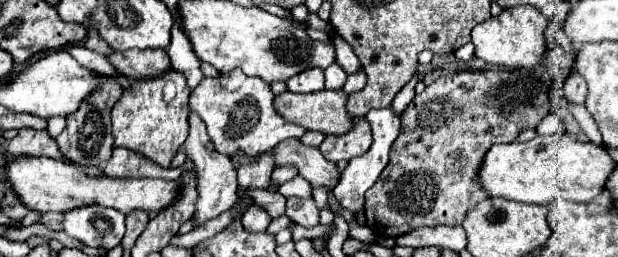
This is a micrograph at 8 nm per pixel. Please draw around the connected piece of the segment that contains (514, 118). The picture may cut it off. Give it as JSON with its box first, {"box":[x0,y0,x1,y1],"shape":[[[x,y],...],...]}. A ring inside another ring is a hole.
{"box":[365,45,577,237],"shape":[[[561,45],[553,47],[553,49],[547,49],[543,59],[545,61],[545,67],[535,67],[535,69],[527,69],[527,67],[521,67],[521,69],[515,69],[515,71],[501,71],[501,69],[493,69],[493,71],[461,71],[461,73],[453,73],[453,75],[441,75],[437,81],[433,81],[429,87],[425,87],[423,93],[415,95],[415,101],[409,103],[407,111],[401,115],[401,133],[397,137],[397,141],[393,143],[391,147],[391,157],[389,157],[389,163],[387,167],[383,169],[383,173],[379,175],[379,179],[375,181],[375,185],[365,193],[365,217],[367,217],[367,227],[377,235],[377,237],[399,237],[399,235],[405,235],[413,229],[419,229],[419,227],[437,227],[437,225],[461,225],[463,219],[465,219],[465,213],[469,209],[473,209],[479,201],[483,201],[487,197],[485,189],[479,185],[477,181],[477,173],[481,169],[481,163],[483,163],[483,157],[485,153],[497,145],[497,143],[513,143],[517,139],[517,135],[523,131],[523,129],[535,129],[543,117],[547,117],[551,111],[553,111],[553,103],[551,103],[551,93],[553,93],[553,87],[555,87],[555,81],[559,77],[569,77],[573,73],[573,67],[575,67],[575,57],[577,57],[577,49],[573,51],[565,51]]]}

